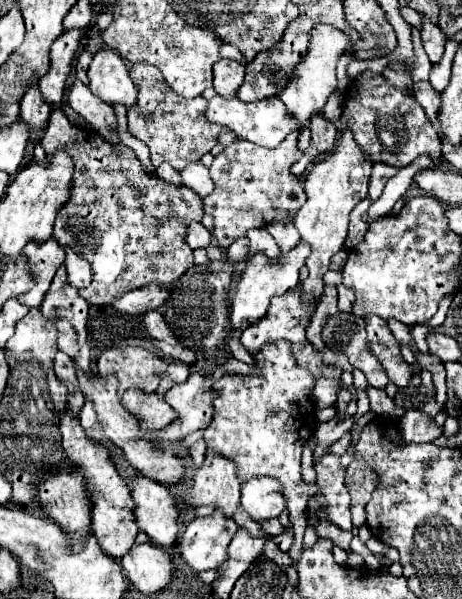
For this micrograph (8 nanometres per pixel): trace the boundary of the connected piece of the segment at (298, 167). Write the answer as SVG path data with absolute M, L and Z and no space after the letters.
M318 111L314 113L314 121L310 121L310 133L312 133L312 141L310 141L310 147L302 153L302 157L292 165L292 173L296 177L304 175L304 171L316 161L320 159L326 151L332 151L334 145L336 145L336 127L324 119L324 113Z

